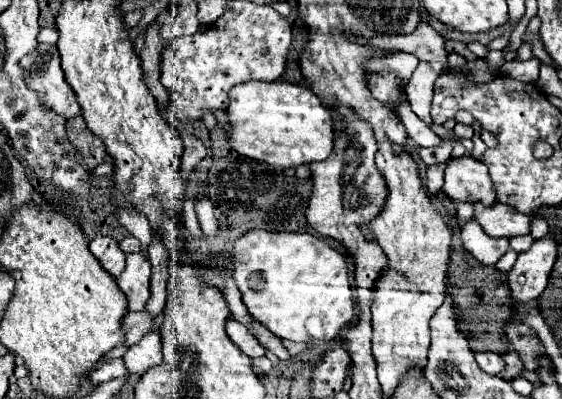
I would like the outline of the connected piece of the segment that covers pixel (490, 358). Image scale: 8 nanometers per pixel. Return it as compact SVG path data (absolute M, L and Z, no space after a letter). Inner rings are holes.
M478 352L478 366L488 372L488 374L500 374L500 370L504 368L504 360L500 354L494 352Z

